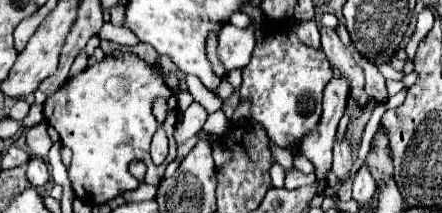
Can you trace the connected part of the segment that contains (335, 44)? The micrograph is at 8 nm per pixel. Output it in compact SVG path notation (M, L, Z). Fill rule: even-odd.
M322 27L320 39L322 39L322 49L324 49L326 57L334 67L334 75L348 77L352 81L352 93L350 93L350 99L348 99L346 113L350 113L350 117L354 119L360 113L360 107L368 101L368 95L364 93L364 73L354 63L348 47L338 39L334 29Z

